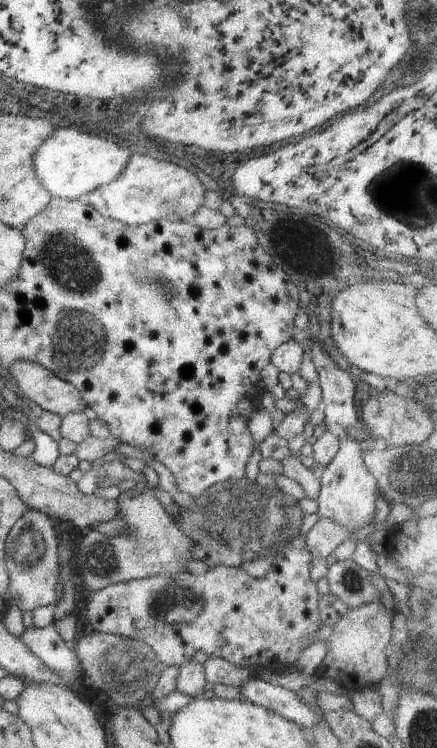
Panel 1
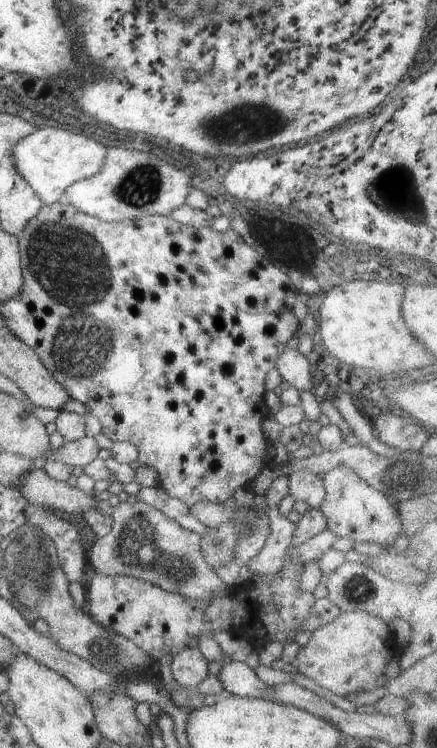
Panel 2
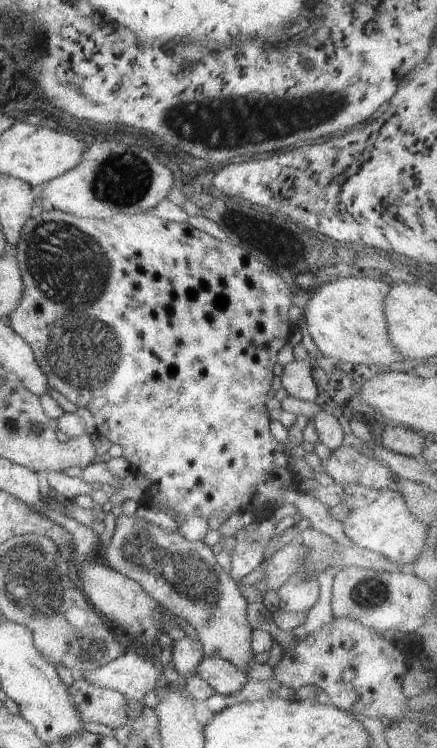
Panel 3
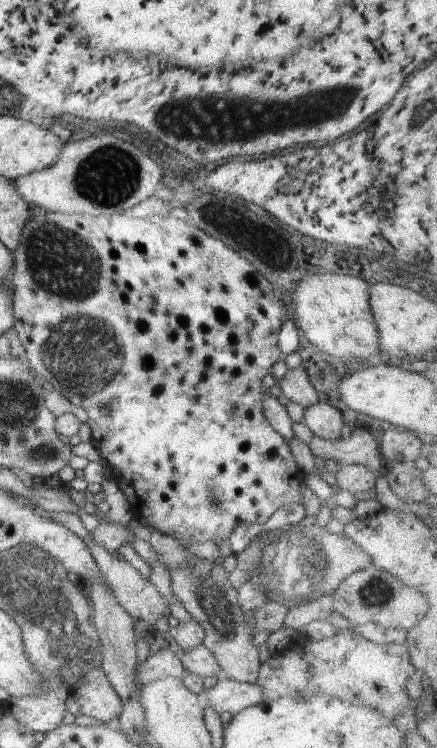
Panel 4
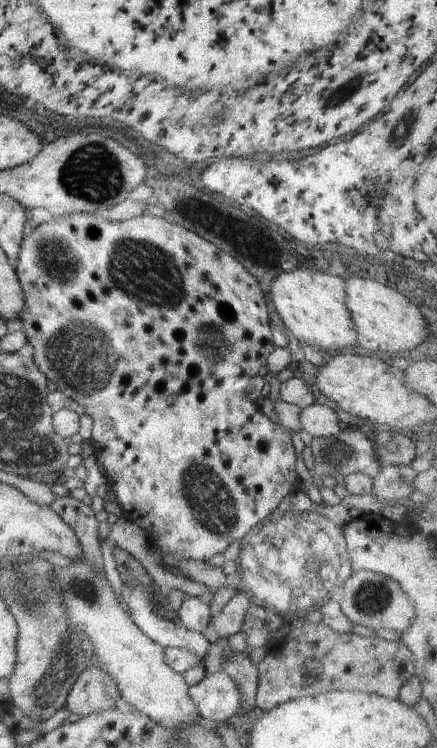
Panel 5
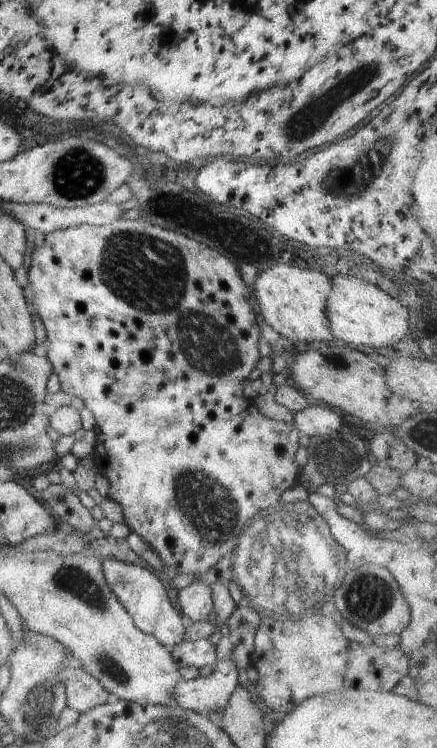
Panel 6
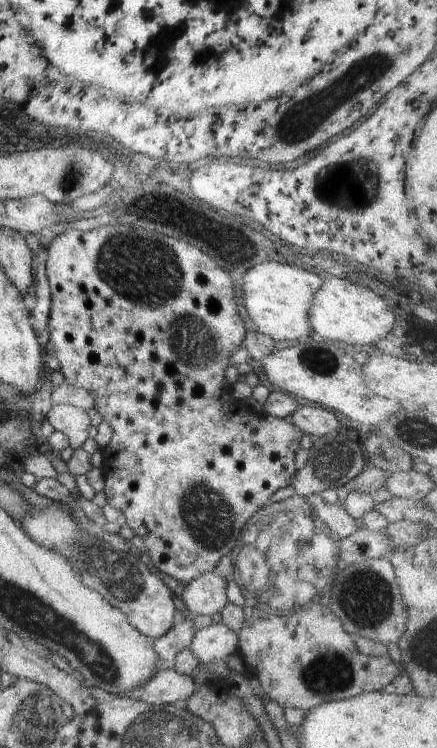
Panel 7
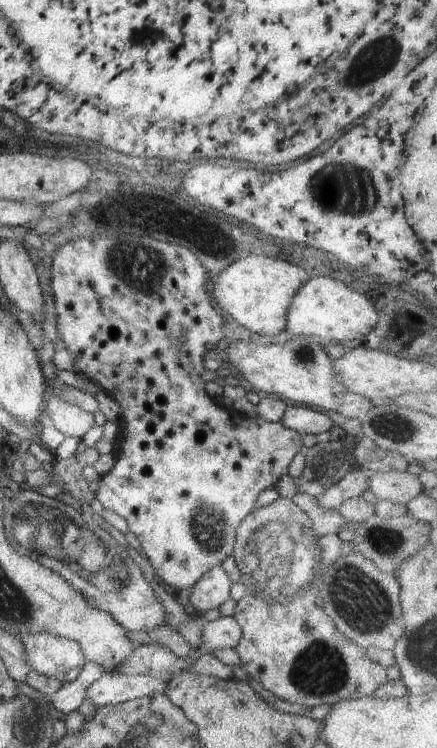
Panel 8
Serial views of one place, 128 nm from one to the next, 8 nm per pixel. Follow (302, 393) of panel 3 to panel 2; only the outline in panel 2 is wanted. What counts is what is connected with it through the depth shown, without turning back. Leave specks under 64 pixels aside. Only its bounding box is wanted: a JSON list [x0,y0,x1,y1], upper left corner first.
[275,348,314,390]

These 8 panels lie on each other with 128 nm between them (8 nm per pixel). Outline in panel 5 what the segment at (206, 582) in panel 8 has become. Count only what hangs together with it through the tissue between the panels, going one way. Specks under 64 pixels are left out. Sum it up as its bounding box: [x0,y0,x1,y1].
[177,597,212,639]

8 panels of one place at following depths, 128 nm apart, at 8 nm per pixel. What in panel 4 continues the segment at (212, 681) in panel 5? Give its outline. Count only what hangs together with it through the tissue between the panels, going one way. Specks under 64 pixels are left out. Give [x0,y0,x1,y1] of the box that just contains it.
[198,678,264,715]

